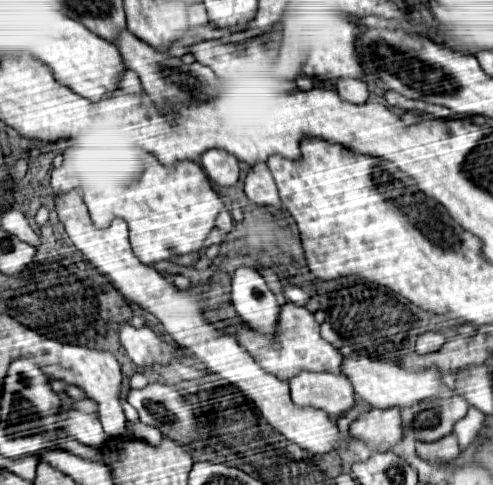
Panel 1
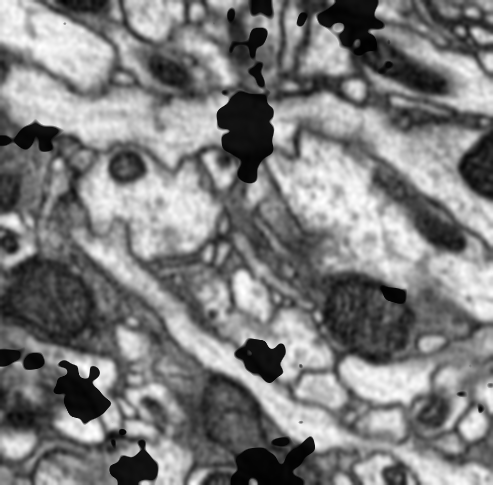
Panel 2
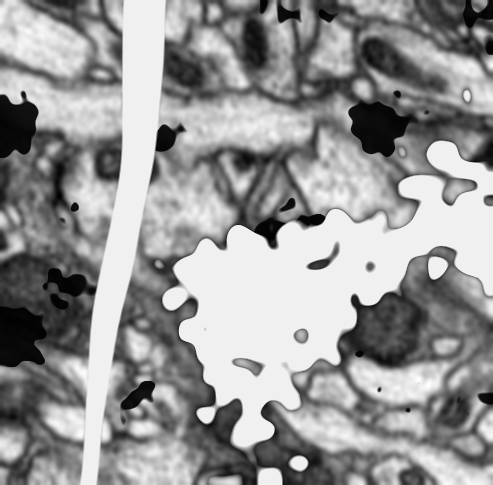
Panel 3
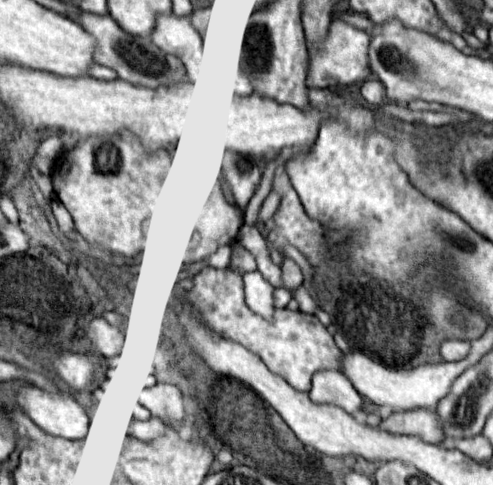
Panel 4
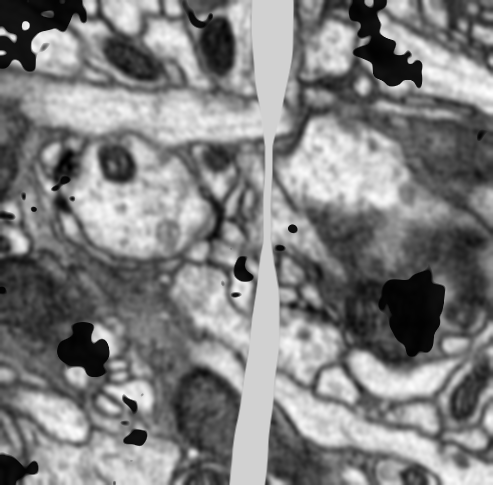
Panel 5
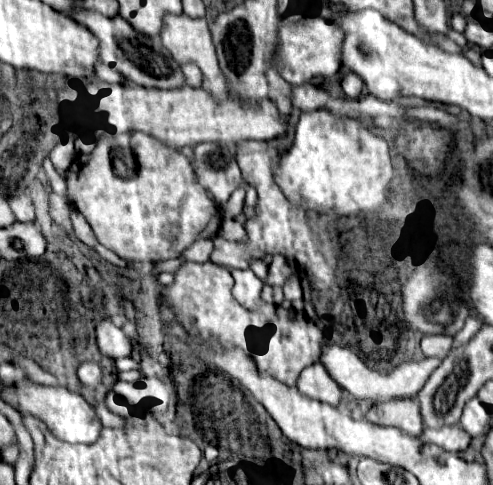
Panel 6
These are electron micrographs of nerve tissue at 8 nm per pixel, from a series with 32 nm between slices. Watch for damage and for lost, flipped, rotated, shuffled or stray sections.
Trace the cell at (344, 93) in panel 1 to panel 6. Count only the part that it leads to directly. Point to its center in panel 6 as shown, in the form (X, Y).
(352, 84)

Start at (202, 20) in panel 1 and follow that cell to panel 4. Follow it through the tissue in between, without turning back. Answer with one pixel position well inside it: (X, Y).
(182, 7)

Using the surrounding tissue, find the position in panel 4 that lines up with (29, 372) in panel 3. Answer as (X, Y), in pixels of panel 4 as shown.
(22, 369)

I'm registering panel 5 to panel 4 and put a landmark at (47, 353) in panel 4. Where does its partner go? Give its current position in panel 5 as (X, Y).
(47, 357)

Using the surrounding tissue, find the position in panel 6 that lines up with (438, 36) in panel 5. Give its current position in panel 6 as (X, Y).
(433, 36)

